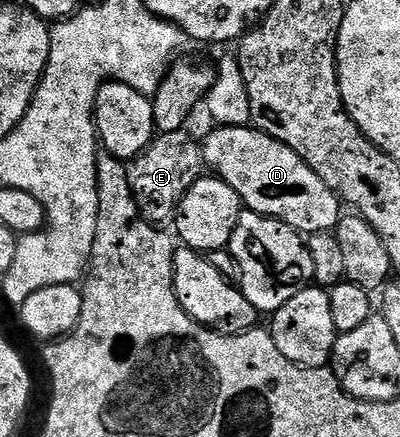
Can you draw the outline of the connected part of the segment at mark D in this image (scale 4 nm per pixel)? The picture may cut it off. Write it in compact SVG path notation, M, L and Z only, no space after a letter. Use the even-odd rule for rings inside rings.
M252 125L214 126L212 130L200 144L204 166L213 170L210 172L216 178L231 185L248 210L278 219L305 237L336 228L343 218L343 204L299 153Z

